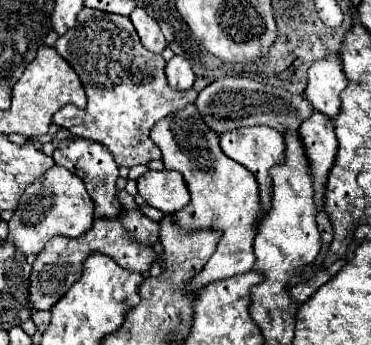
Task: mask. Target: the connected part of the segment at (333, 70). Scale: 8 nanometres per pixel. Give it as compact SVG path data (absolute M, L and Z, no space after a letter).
M328 54L308 68L308 86L304 96L314 110L334 118L340 110L340 92L348 86L340 54Z

